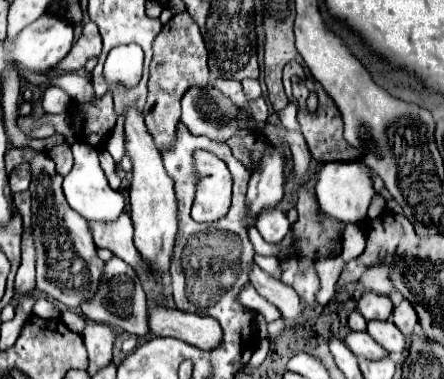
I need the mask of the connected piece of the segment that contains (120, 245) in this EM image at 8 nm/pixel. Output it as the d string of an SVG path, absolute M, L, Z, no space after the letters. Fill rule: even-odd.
M122 213L112 223L90 221L90 231L92 231L92 237L94 237L98 247L110 249L116 257L124 259L136 271L140 271L140 267L142 269L148 267L148 263L142 259L142 255L134 247L134 241L132 241L134 229L132 229L132 221L130 221L130 217L126 213Z

